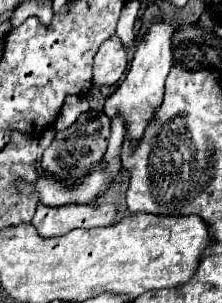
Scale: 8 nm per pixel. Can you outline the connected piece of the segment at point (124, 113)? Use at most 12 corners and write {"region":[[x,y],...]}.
{"region":[[153,23],[105,101],[137,147],[173,67],[173,25]]}

